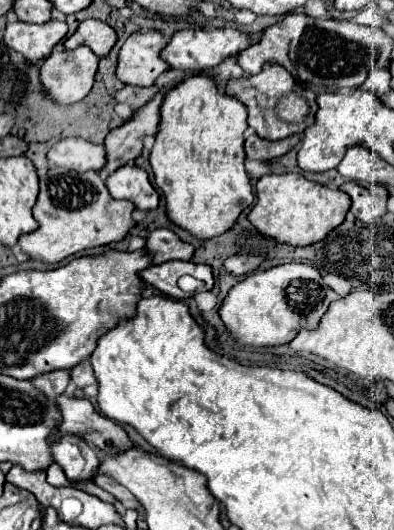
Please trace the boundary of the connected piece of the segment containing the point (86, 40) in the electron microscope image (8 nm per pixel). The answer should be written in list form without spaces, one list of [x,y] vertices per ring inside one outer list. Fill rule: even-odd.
[[[87,19],[77,27],[77,31],[69,39],[65,39],[65,49],[71,51],[71,49],[77,49],[79,45],[87,45],[93,49],[95,55],[105,57],[115,45],[115,41],[117,41],[117,35],[107,23],[97,19]]]

